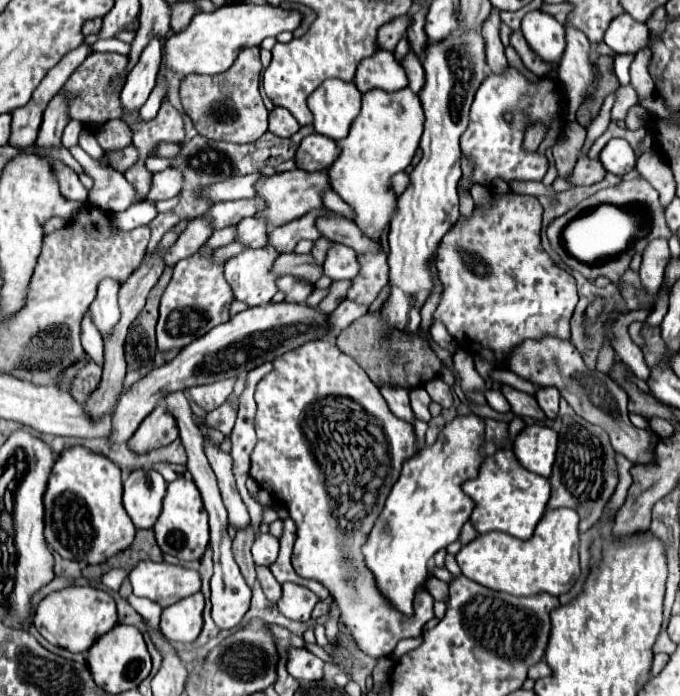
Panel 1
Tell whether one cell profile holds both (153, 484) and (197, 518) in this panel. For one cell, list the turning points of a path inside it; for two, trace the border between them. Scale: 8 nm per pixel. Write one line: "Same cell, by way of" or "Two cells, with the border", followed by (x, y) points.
Two cells, with the border (152, 529), (153, 525), (157, 522), (157, 519), (161, 514), (162, 502), (165, 498), (168, 484)

